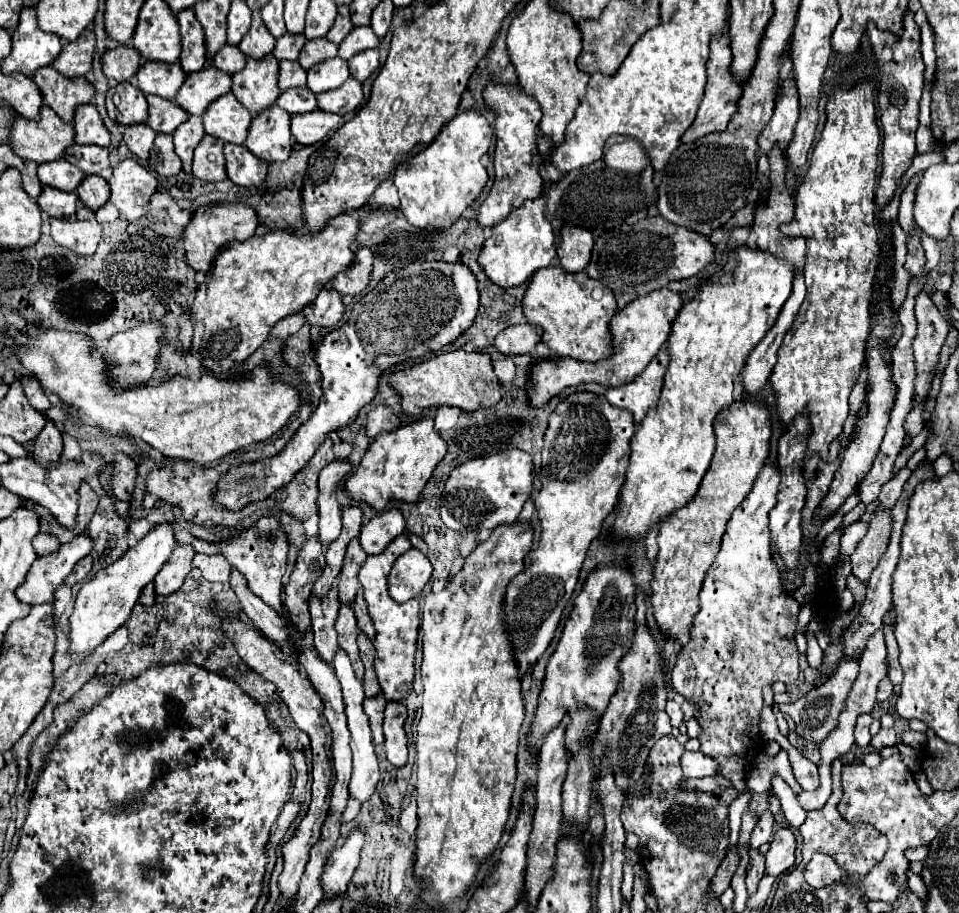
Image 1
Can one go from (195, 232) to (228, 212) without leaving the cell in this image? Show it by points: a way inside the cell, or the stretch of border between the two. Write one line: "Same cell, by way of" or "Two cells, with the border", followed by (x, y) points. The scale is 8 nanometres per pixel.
Same cell, by way of (207, 215)

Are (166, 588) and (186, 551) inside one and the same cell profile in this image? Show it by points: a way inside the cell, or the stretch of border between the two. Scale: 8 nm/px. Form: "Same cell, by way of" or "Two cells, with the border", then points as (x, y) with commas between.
Same cell, by way of (176, 582)

